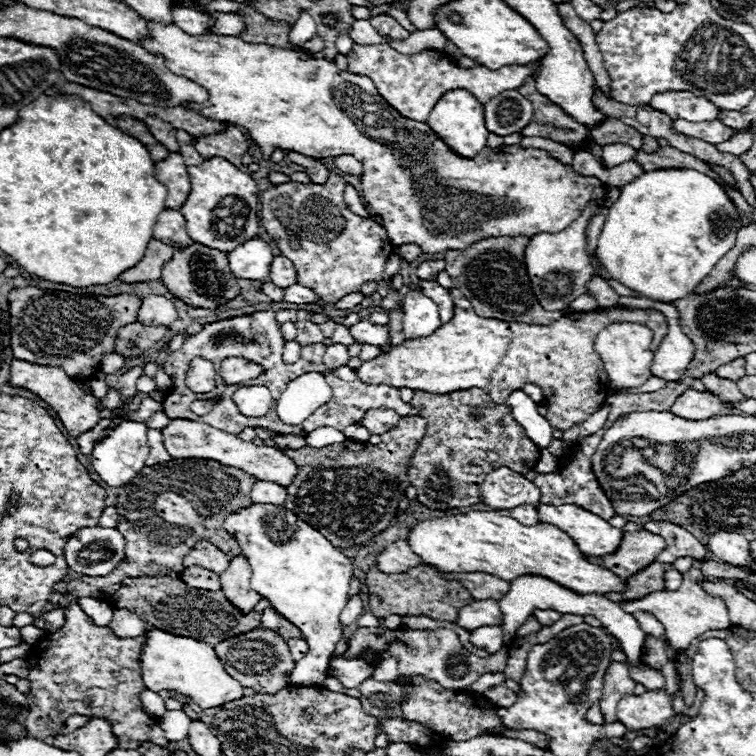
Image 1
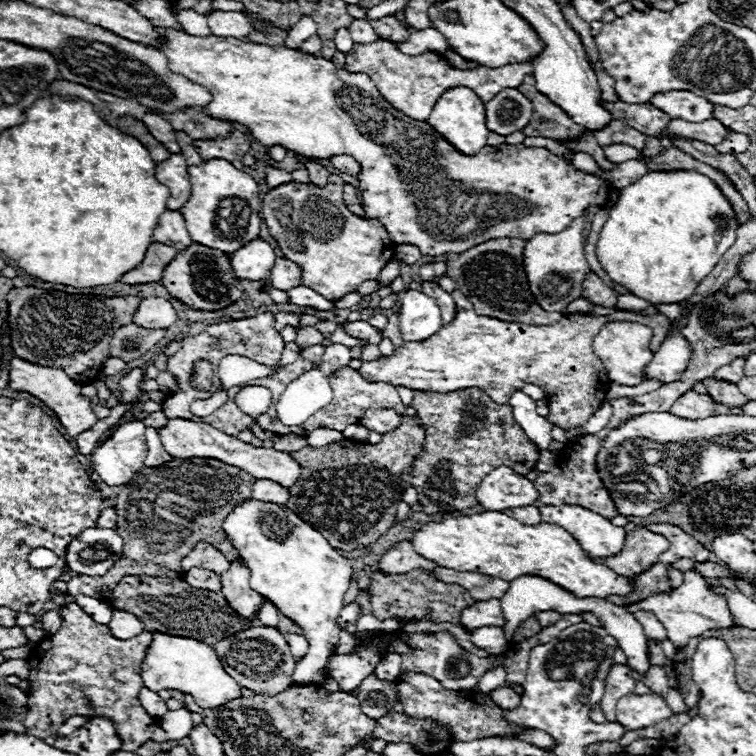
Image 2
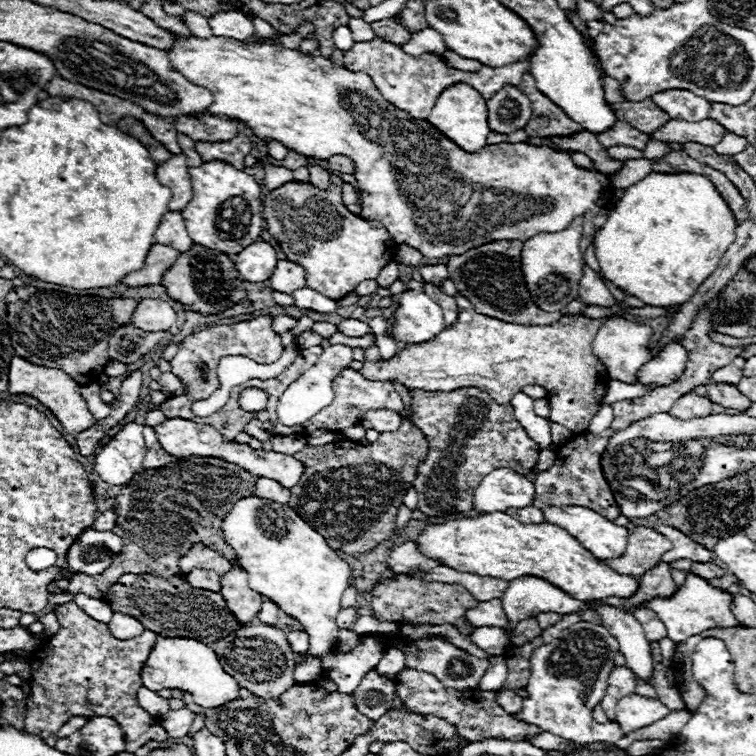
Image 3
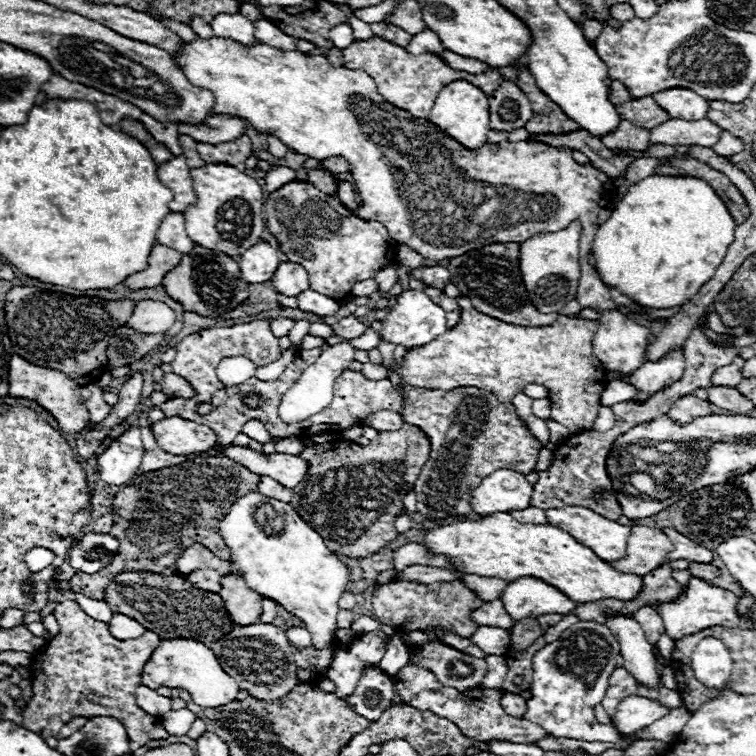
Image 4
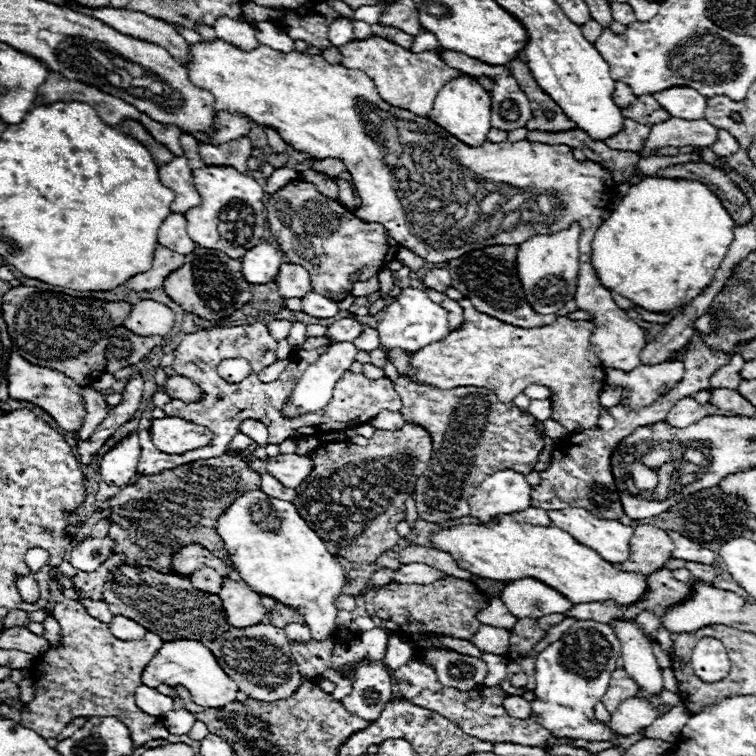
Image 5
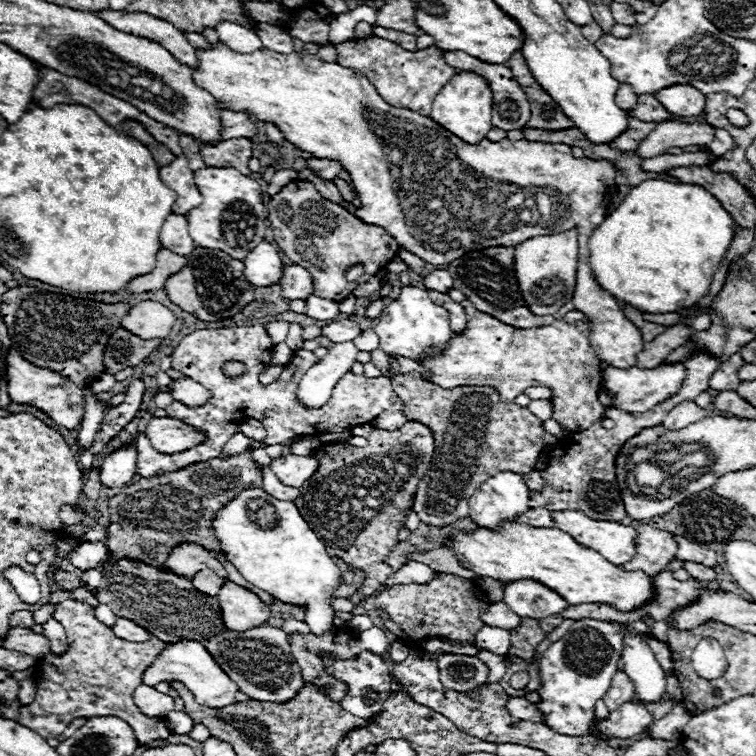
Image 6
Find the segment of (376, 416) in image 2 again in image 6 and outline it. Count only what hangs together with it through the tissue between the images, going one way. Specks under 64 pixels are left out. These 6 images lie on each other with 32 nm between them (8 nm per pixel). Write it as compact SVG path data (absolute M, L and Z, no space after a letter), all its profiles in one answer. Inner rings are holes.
M384 412L376 418L376 424L382 430L396 430L396 428L404 426L406 422L408 422L408 418L406 418L404 412L396 412L396 414L394 412Z

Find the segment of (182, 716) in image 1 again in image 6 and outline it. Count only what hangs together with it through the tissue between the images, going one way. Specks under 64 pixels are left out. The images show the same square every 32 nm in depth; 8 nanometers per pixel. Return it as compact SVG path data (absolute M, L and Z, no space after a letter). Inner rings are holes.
M172 710L166 714L166 724L168 724L168 730L172 734L188 734L194 726L190 716L184 712L178 712L178 710Z

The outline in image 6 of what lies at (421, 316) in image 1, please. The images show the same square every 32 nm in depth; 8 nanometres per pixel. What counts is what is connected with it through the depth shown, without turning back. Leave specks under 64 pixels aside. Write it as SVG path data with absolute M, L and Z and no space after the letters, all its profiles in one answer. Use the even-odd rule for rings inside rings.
M404 286L400 298L384 308L380 322L376 326L376 334L380 336L380 348L386 354L398 354L398 356L410 358L414 362L424 354L426 348L434 348L436 354L440 356L442 350L446 350L446 346L450 346L450 338L454 336L454 332L450 330L448 316L450 314L442 306L438 306L430 300L430 296L426 294L424 288Z

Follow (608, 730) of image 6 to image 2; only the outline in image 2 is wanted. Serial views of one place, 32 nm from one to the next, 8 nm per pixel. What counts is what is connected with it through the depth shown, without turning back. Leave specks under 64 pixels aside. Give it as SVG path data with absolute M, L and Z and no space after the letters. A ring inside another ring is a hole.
M630 694L620 698L616 706L616 722L620 722L626 732L662 722L670 714L672 710L658 694L650 694L650 696Z

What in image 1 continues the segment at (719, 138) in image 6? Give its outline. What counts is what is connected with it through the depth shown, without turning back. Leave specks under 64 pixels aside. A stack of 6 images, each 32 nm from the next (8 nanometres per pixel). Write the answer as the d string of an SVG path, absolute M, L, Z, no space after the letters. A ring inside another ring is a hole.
M738 132L732 140L726 140L726 142L718 144L716 148L718 148L718 150L722 150L722 152L730 152L730 154L738 156L738 154L744 154L750 146L752 146L752 134Z

